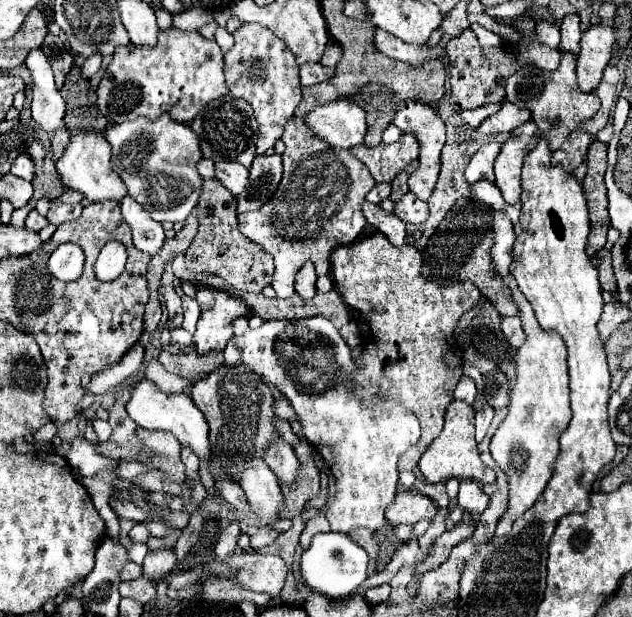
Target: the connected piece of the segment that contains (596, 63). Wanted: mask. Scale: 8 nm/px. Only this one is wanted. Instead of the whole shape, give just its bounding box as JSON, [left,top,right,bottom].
[577,26,613,92]

